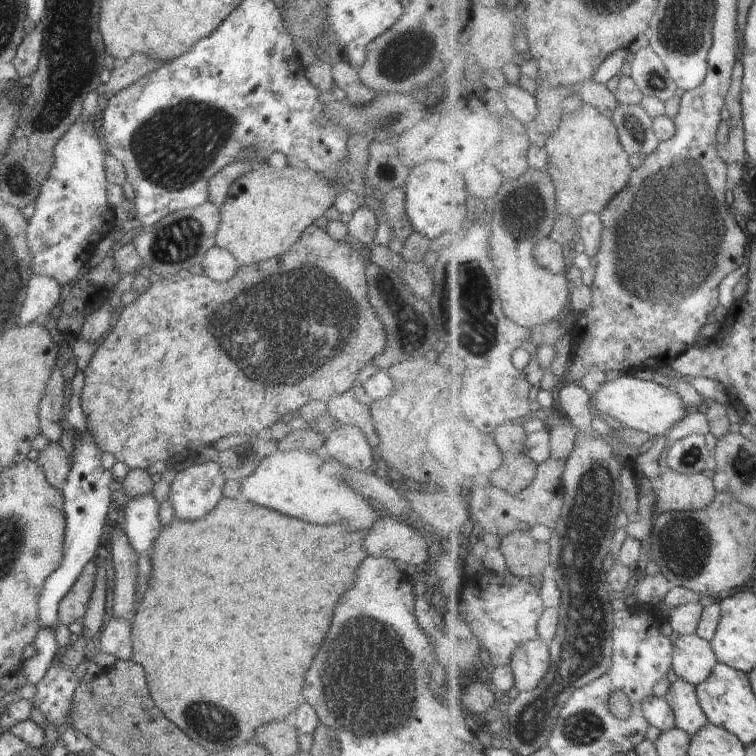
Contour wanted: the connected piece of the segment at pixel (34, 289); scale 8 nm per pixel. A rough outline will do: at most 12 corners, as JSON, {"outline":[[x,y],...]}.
{"outline":[[31,276],[18,326],[42,322],[60,302],[54,278]]}

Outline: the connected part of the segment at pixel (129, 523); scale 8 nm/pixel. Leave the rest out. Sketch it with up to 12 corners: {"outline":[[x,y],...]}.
{"outline":[[151,494],[128,500],[120,527],[132,549],[152,548],[160,534]]}

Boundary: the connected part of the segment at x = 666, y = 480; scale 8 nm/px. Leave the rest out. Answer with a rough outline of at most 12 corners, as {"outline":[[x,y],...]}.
{"outline":[[664,471],[658,512],[709,508],[713,473]]}

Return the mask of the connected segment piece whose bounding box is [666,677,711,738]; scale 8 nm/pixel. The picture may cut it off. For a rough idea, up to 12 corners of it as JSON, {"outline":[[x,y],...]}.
{"outline":[[680,677],[666,698],[692,738],[711,724],[697,686]]}

